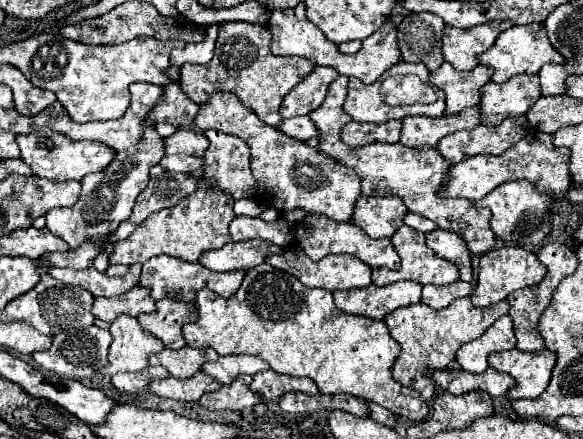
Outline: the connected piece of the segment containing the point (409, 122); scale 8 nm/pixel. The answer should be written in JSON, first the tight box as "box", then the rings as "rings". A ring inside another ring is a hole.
{"box":[400,107,480,149],"rings":[[[470,107],[458,115],[442,115],[442,117],[416,115],[416,117],[406,117],[402,123],[404,123],[400,135],[402,145],[412,149],[420,149],[424,145],[436,147],[436,143],[442,137],[458,129],[474,129],[476,125],[480,125],[480,111],[478,107]]]}

